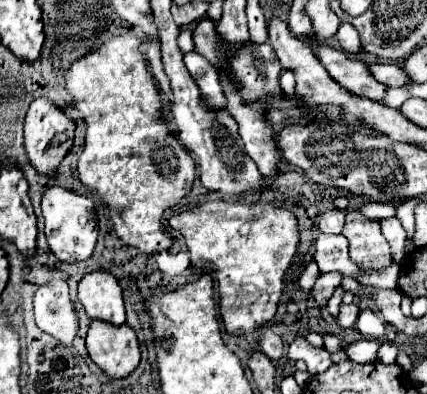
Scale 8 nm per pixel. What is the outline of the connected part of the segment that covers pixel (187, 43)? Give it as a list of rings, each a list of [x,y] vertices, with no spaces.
[[[182,29],[182,33],[180,33],[180,37],[178,37],[178,45],[180,45],[180,49],[184,51],[184,53],[188,53],[188,51],[194,51],[194,41],[192,41],[192,29]]]

